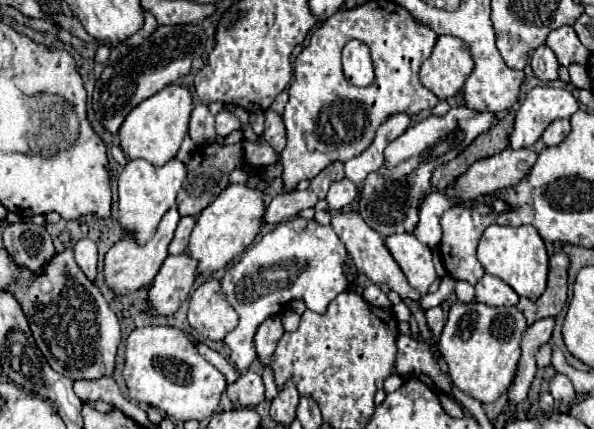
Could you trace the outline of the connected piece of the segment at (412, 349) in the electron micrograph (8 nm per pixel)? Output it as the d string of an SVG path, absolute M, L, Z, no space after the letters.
M400 336L396 344L398 344L398 354L396 354L396 372L394 374L406 378L412 372L416 372L416 374L424 372L436 382L436 386L440 390L450 394L452 380L450 380L446 362L442 358L436 360L434 354L430 352L430 346L424 340Z

